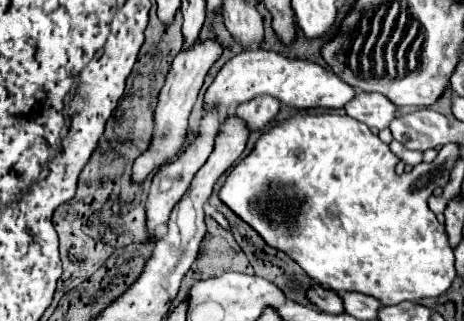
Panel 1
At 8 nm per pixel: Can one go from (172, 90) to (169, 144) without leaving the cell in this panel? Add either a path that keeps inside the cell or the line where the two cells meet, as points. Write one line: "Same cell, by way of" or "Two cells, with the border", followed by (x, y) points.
Same cell, by way of (173, 117)

